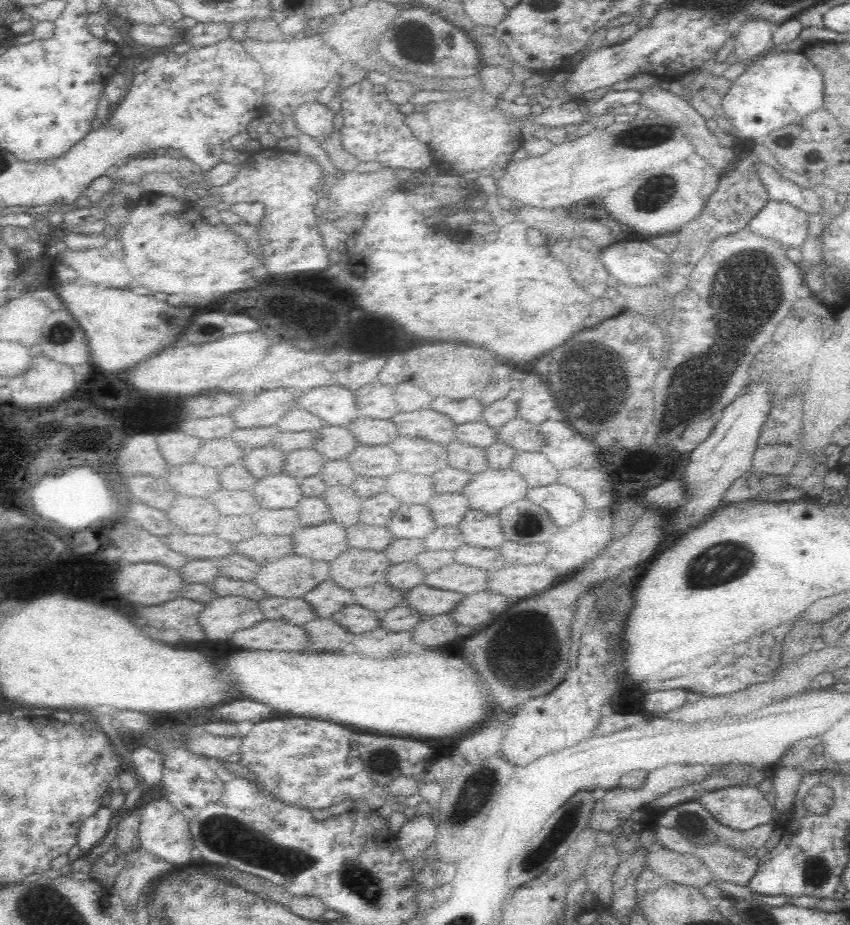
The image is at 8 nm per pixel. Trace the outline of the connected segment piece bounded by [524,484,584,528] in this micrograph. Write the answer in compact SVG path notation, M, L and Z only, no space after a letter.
M550 484L550 486L538 486L530 488L526 496L532 504L538 504L544 508L554 524L558 528L570 526L574 518L580 518L584 510L584 500L572 488L560 486L560 484Z

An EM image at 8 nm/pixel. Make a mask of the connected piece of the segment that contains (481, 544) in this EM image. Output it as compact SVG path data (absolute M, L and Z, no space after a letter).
M470 510L464 514L462 522L458 524L464 542L479 548L499 548L504 542L500 520L496 514L484 514Z

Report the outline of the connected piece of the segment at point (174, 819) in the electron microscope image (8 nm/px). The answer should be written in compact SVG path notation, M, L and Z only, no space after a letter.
M154 798L142 806L141 825L139 826L141 845L154 856L167 860L172 866L186 866L197 863L197 856L192 844L192 835L188 830L186 819L170 802L162 798Z

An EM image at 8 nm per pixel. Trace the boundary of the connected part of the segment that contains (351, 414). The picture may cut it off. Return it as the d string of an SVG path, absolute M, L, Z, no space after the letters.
M340 386L312 388L296 402L304 410L320 416L324 422L336 424L336 426L346 426L358 416L352 392Z

